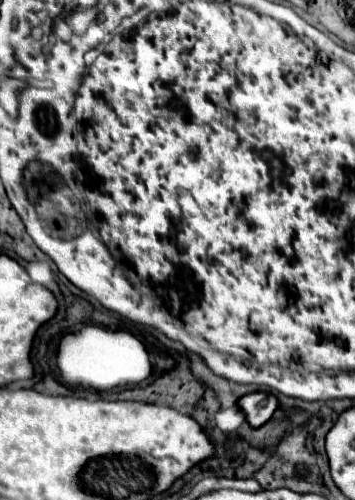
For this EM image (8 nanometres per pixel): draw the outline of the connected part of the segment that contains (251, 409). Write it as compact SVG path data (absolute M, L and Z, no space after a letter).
M266 393L244 395L244 397L238 399L236 405L248 417L248 425L250 427L262 427L266 421L270 421L270 417L274 415L274 411L278 409L276 397L274 395L266 395Z

